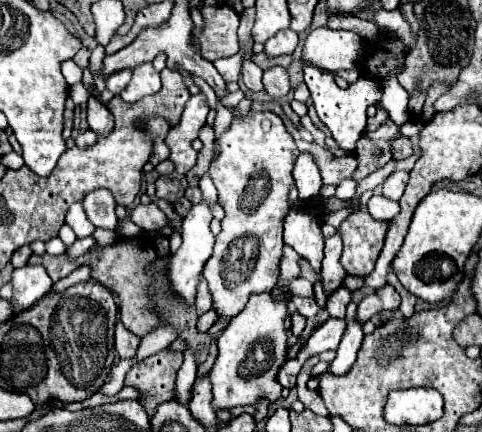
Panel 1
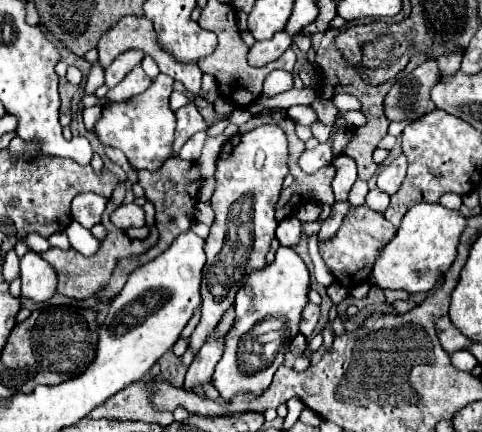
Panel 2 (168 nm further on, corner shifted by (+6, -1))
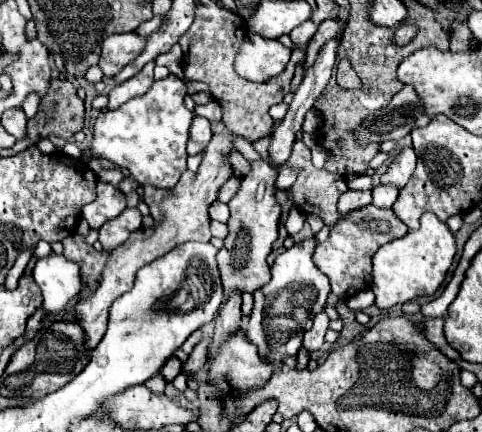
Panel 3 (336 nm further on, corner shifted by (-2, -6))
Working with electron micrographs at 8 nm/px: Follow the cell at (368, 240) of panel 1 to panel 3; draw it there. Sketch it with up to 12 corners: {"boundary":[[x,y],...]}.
{"boundary":[[392,208],[348,212],[316,246],[332,294],[368,288],[374,252],[404,236]]}

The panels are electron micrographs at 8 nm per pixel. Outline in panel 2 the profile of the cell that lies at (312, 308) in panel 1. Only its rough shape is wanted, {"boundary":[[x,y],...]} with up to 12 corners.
{"boundary":[[308,303],[302,309],[300,333],[310,337],[320,307]]}

